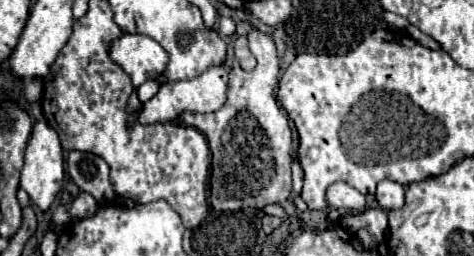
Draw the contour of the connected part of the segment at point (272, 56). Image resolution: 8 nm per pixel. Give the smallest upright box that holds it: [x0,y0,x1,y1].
[177,29,291,211]

